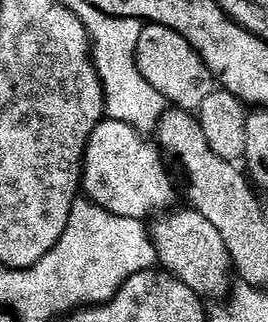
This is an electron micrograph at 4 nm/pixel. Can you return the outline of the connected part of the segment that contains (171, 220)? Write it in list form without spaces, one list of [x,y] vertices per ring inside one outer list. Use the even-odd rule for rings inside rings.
[[[190,206],[168,211],[160,215],[153,224],[153,239],[159,255],[158,263],[172,276],[176,276],[185,286],[189,286],[199,297],[226,297],[232,291],[231,274],[233,278],[233,263],[231,254],[225,244],[225,238],[205,218],[205,214],[195,211]],[[180,211],[180,212],[179,212]]]

